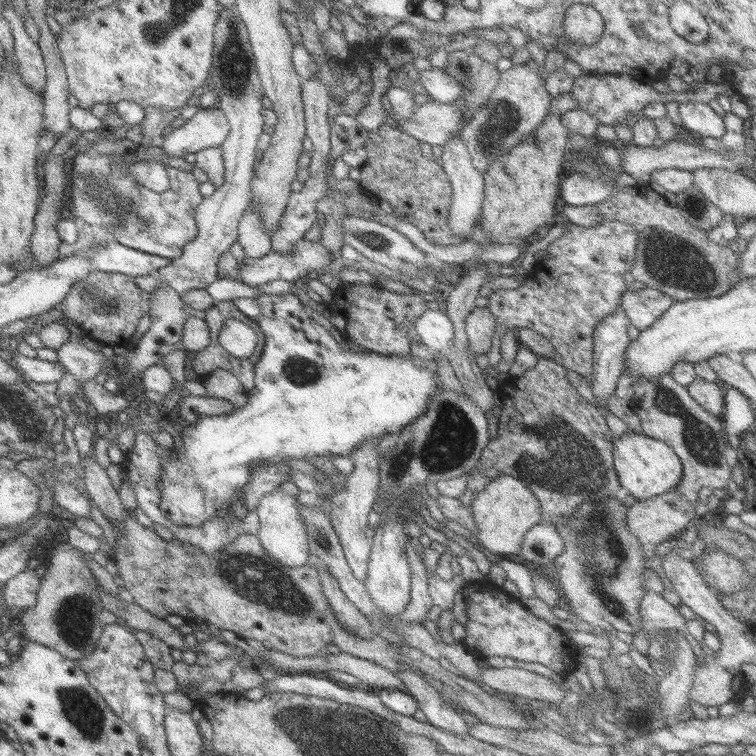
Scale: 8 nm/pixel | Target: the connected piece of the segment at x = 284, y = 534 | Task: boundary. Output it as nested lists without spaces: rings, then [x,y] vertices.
[[[273,490],[261,498],[261,501],[252,510],[257,514],[259,521],[259,529],[255,536],[260,542],[261,548],[271,558],[290,567],[303,566],[310,557],[305,525],[297,509],[297,502],[294,496]]]

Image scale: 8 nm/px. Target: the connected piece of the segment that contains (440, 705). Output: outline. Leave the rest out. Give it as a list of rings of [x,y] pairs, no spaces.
[[[398,670],[395,674],[405,686],[405,692],[416,701],[418,710],[423,712],[429,726],[459,737],[471,734],[466,728],[467,726],[462,716],[457,714],[453,708],[449,708],[439,698],[439,692],[435,688],[431,688],[420,677],[420,674],[415,674],[410,670]]]

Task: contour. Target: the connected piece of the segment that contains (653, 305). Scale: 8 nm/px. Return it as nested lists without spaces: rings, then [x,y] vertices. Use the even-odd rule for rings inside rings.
[[[630,288],[622,293],[619,306],[627,317],[628,324],[637,330],[645,330],[655,322],[673,303],[669,296],[651,288]]]

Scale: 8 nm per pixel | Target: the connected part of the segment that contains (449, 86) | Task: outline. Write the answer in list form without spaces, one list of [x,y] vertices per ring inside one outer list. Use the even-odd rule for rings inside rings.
[[[420,69],[419,82],[434,101],[453,103],[462,98],[464,90],[456,84],[456,80],[443,69]]]

